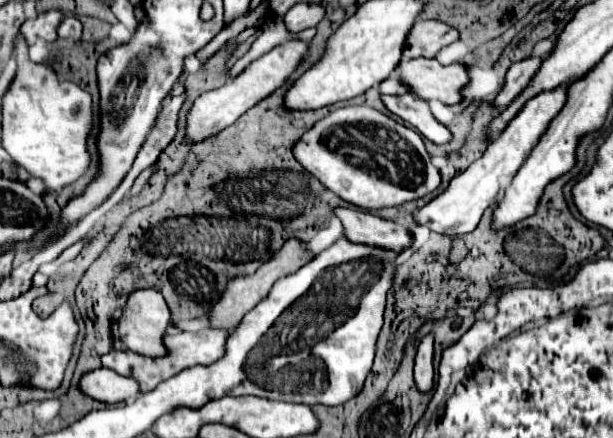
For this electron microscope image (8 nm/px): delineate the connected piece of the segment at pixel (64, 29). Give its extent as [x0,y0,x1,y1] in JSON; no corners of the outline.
[57,16,81,38]

